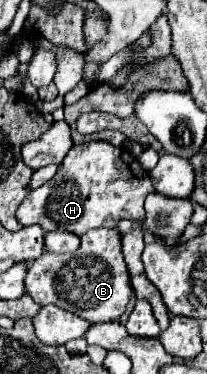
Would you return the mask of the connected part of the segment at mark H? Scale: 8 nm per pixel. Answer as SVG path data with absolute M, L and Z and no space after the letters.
M108 141L74 145L54 179L30 191L18 207L22 225L42 225L46 231L68 231L82 237L96 227L116 227L124 219L142 219L144 199L154 191L150 175L132 153Z

